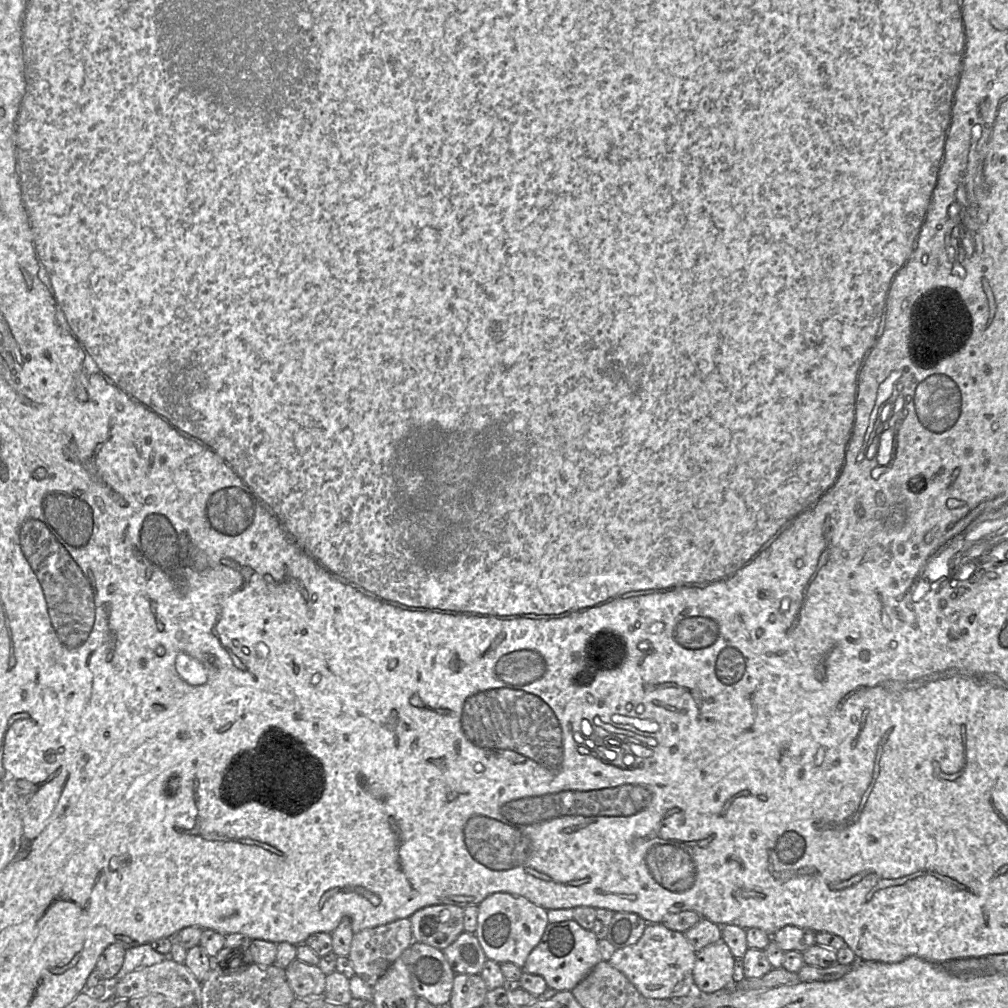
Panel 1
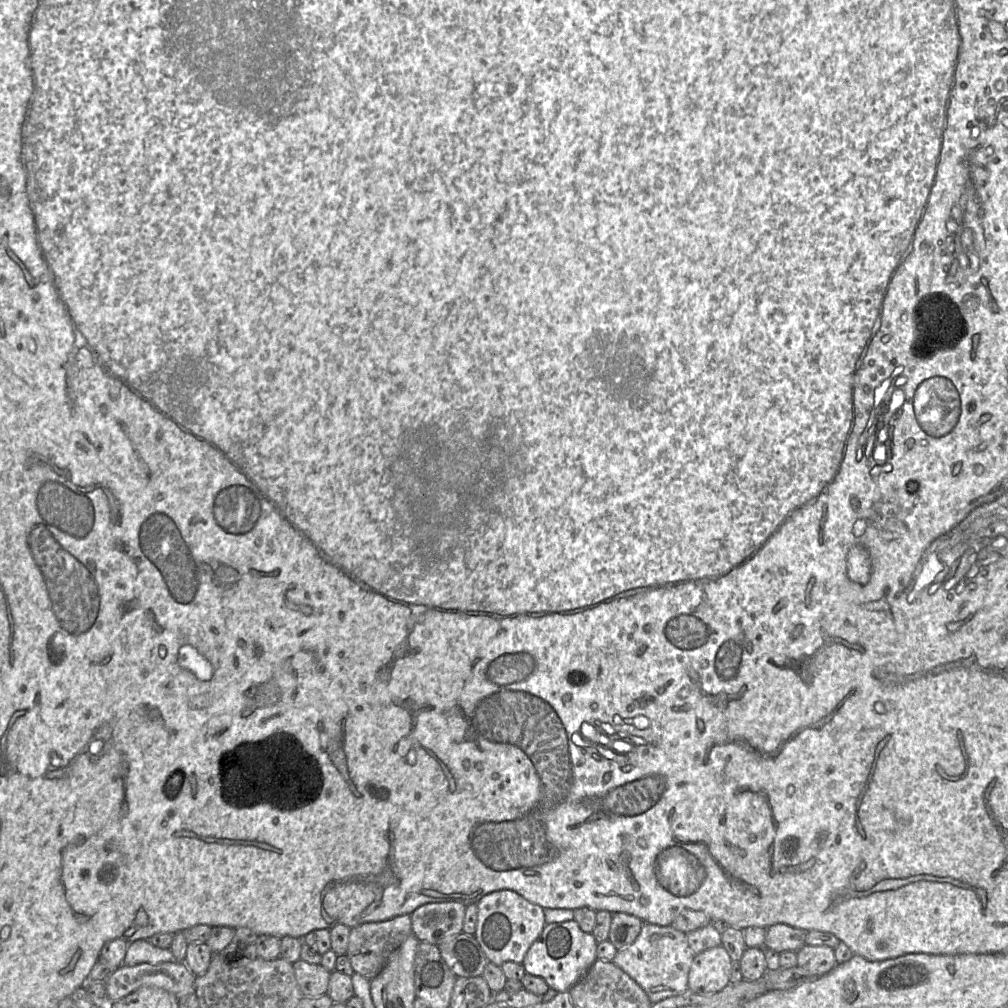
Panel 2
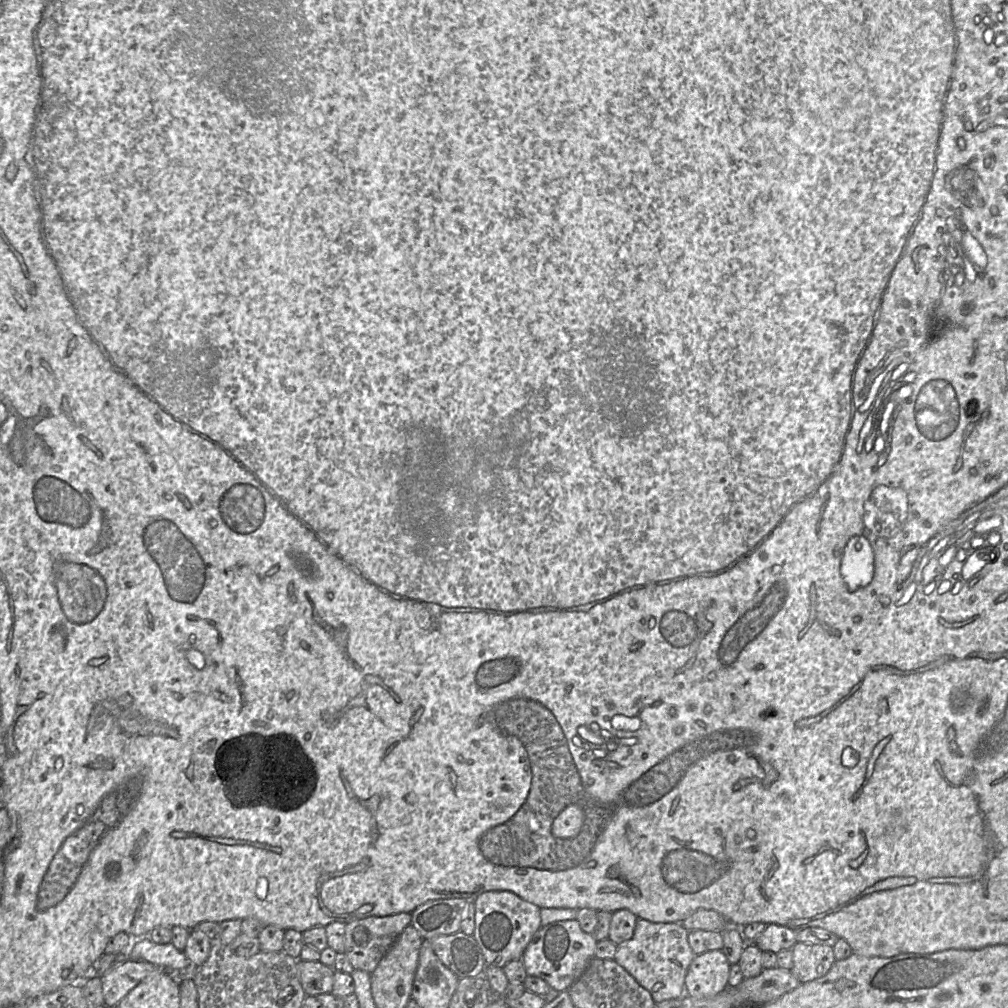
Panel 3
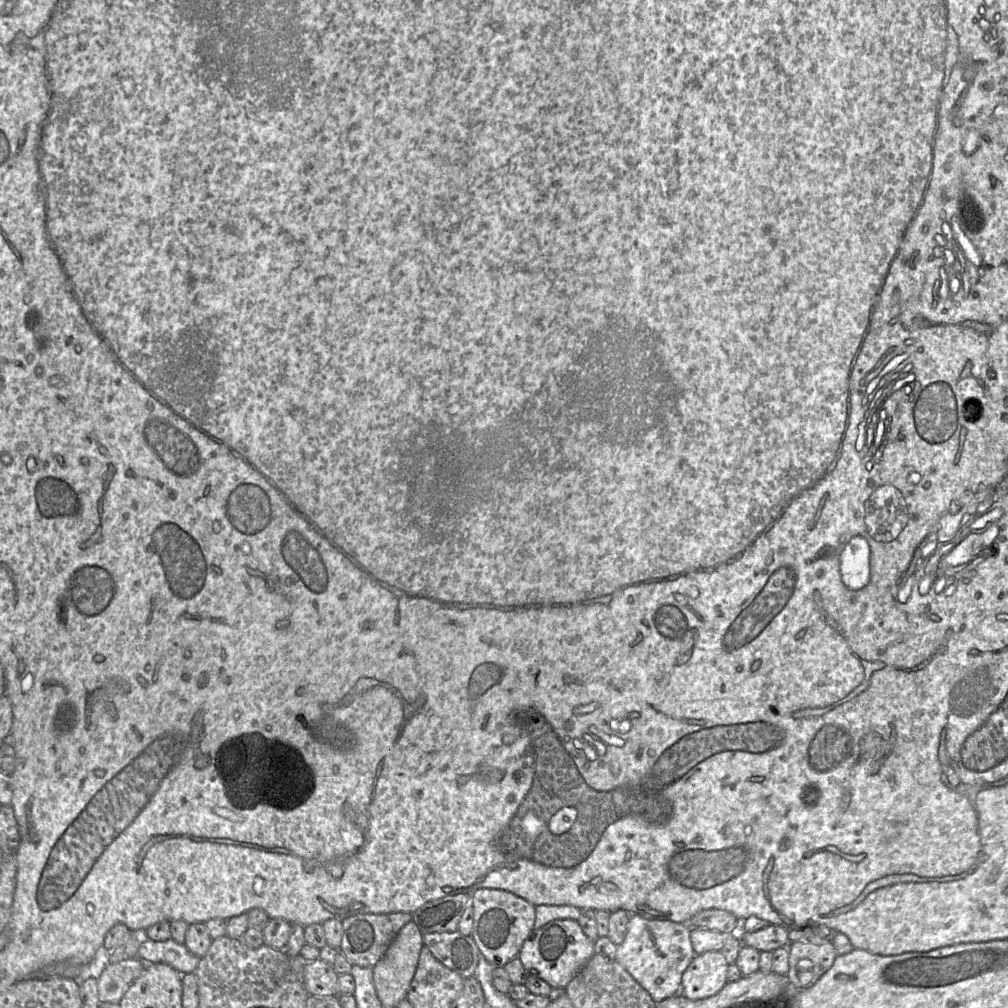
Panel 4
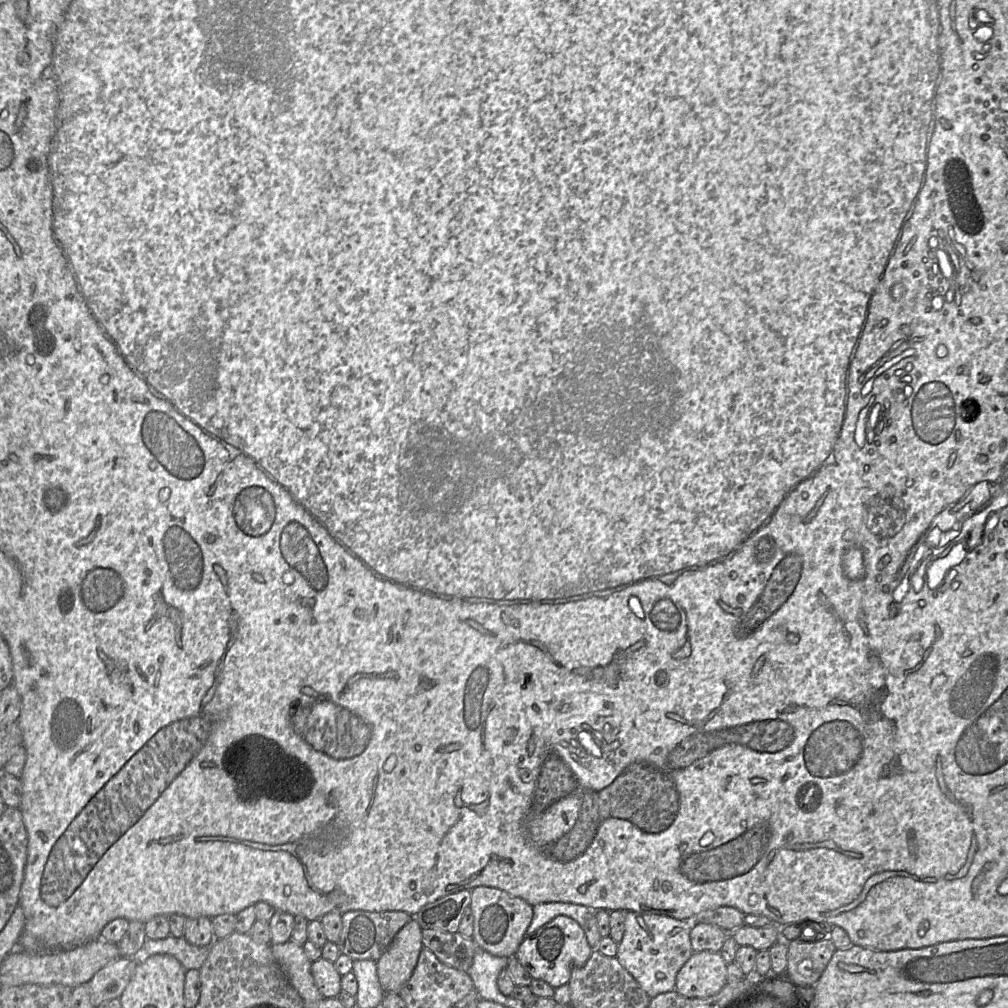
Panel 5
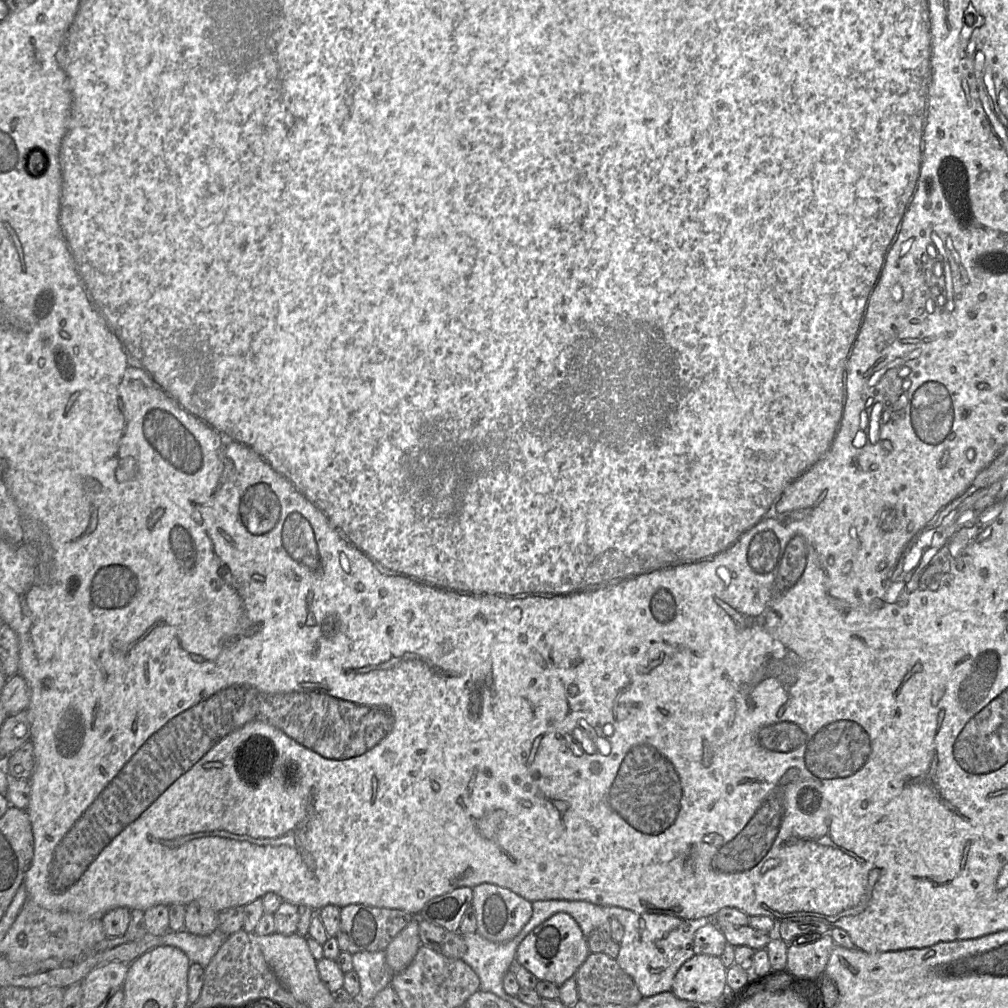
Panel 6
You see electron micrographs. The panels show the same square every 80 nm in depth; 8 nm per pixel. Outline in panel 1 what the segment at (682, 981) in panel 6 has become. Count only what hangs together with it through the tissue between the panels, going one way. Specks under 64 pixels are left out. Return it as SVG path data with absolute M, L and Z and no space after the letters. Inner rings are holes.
M722 940L698 951L693 969L695 991L710 994L734 985L734 961L735 957Z

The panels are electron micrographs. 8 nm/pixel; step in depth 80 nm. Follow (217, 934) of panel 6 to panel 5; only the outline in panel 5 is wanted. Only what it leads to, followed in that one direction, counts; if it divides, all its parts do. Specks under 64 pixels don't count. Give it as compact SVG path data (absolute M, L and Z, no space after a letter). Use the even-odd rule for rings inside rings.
M172 935L162 939L146 939L142 948L132 957L140 961L155 954L169 954L175 957L186 970L199 970L206 961L211 950L211 945L194 946L184 937Z

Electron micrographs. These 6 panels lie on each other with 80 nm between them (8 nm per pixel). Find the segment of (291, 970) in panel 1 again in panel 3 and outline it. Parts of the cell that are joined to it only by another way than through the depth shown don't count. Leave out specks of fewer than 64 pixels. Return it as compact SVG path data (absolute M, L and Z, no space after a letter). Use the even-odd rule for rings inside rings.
M297 959L297 971L301 986L307 996L331 993L335 971L320 961Z

